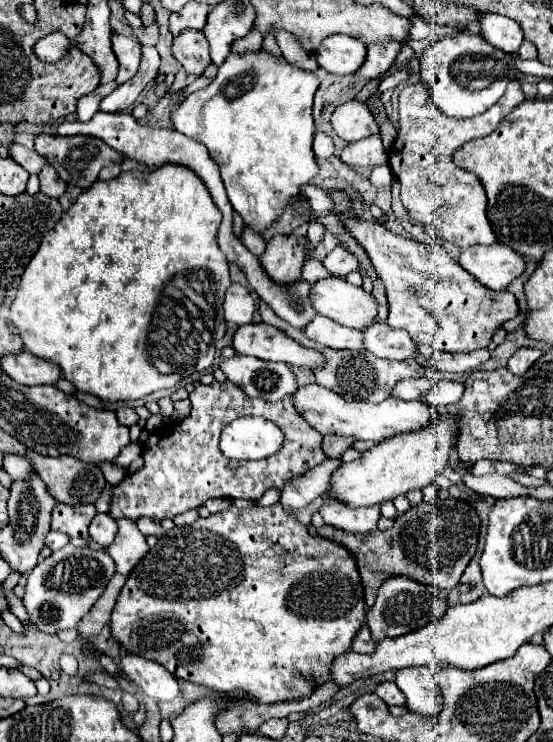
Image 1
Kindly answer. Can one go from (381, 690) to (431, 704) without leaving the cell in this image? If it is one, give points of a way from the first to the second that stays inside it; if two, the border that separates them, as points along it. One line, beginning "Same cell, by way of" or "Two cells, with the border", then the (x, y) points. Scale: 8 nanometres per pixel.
Two cells, with the border (395, 681), (397, 688), (399, 688), (399, 690), (401, 690), (401, 692), (405, 694), (406, 706)

